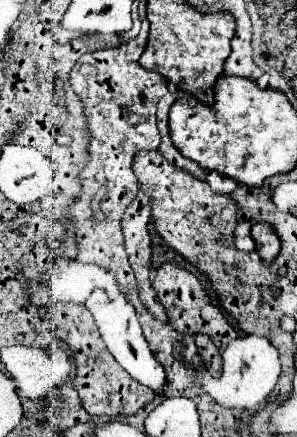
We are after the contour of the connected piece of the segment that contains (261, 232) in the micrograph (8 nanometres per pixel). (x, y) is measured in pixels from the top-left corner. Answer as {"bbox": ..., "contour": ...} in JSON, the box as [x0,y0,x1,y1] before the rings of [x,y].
{"bbox":[251,224,281,262],"contour":[[[255,224],[251,230],[251,236],[257,244],[257,252],[265,262],[273,262],[279,254],[281,242],[279,236],[275,234],[275,230],[269,224]]]}

